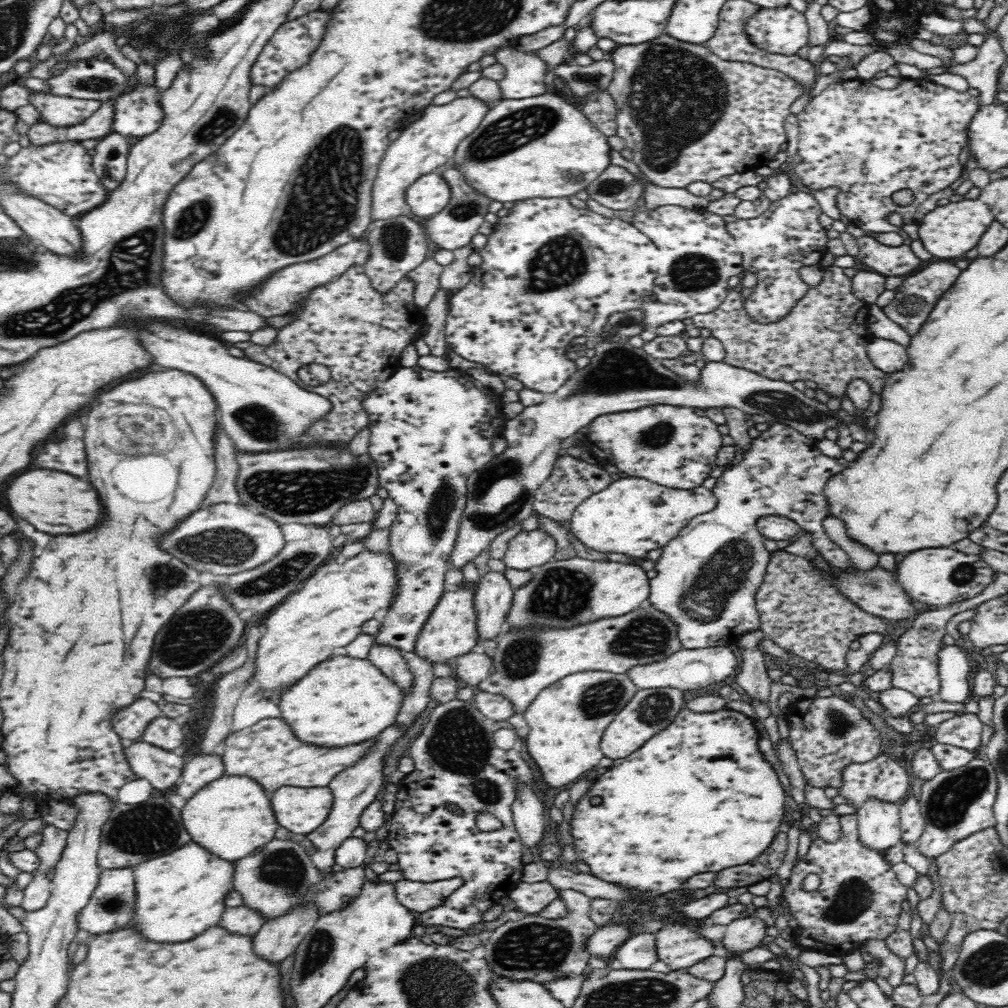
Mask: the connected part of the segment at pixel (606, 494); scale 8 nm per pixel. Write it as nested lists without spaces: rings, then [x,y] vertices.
[[[626,475],[583,500],[573,512],[569,527],[585,545],[600,553],[620,553],[643,560],[650,550],[662,548],[677,537],[688,521],[714,510],[716,505],[713,490],[703,485],[682,490]]]

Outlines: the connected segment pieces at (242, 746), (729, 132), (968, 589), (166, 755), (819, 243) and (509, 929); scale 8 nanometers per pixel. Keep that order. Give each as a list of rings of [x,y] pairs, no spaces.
[[[281,716],[259,720],[238,732],[231,732],[225,739],[224,754],[221,755],[225,774],[255,778],[270,794],[280,786],[329,786],[337,774],[360,762],[377,745],[377,736],[374,736],[366,742],[359,741],[360,744],[342,748],[310,746],[296,736],[292,727]]]
[[[667,32],[648,42],[617,46],[611,52],[611,61],[614,63],[614,79],[608,86],[608,94],[613,98],[618,115],[616,116],[617,136],[624,139],[626,149],[632,153],[632,162],[637,164],[645,174],[647,180],[662,188],[683,188],[691,182],[714,182],[722,176],[753,171],[754,168],[766,166],[774,156],[781,152],[781,146],[788,142],[784,127],[786,118],[791,114],[792,104],[803,94],[803,87],[796,80],[789,78],[779,70],[762,68],[747,62],[725,61],[714,54],[705,44],[692,44],[672,38]]]
[[[953,547],[915,550],[898,564],[896,576],[899,586],[914,603],[937,608],[974,598],[996,579],[984,559]]]
[[[138,740],[124,749],[131,769],[139,778],[146,779],[152,789],[166,791],[177,786],[185,767],[184,757],[174,751]]]
[[[804,191],[770,203],[770,208],[752,220],[736,220],[728,223],[728,232],[736,239],[743,254],[743,270],[758,276],[754,292],[745,300],[748,314],[758,322],[778,322],[806,294],[808,284],[802,281],[798,270],[802,266],[820,263],[827,252],[828,236],[820,226],[822,214],[819,202]]]
[[[572,888],[559,889],[558,893],[569,910],[565,917],[528,915],[520,920],[507,921],[492,931],[490,938],[483,944],[484,958],[496,977],[545,985],[571,974],[582,975],[589,971],[587,942],[597,929],[588,915],[591,898]]]

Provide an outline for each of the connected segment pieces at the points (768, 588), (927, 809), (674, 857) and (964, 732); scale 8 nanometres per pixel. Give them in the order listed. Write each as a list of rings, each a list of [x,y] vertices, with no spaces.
[[[784,549],[771,552],[764,584],[758,589],[755,603],[759,612],[761,630],[766,638],[778,644],[780,648],[793,652],[796,656],[802,656],[810,662],[816,662],[816,664],[824,666],[831,674],[839,675],[840,672],[845,672],[844,670],[847,668],[846,653],[851,652],[849,646],[852,642],[871,632],[883,634],[886,631],[884,620],[874,614],[868,614],[840,593],[840,589],[834,584],[829,572],[818,569],[814,562],[790,554]]]
[[[979,755],[962,768],[943,770],[932,780],[924,781],[919,799],[925,817],[925,829],[917,844],[920,854],[934,861],[948,852],[956,842],[993,827],[996,824],[993,804],[997,788],[998,781],[992,763]]]
[[[688,707],[682,708],[676,718],[655,734],[644,746],[636,752],[632,752],[628,758],[616,760],[608,772],[604,772],[596,784],[586,792],[586,796],[580,798],[580,802],[575,806],[571,828],[576,856],[582,858],[591,868],[591,873],[599,876],[602,880],[613,882],[614,884],[623,884],[623,886],[634,886],[647,892],[650,898],[660,897],[661,894],[672,892],[680,888],[690,876],[700,874],[700,872],[720,872],[731,866],[740,866],[752,862],[757,856],[760,856],[774,841],[778,833],[779,826],[786,820],[789,820],[784,810],[786,802],[786,792],[780,783],[778,773],[766,760],[764,753],[758,747],[760,740],[760,731],[756,728],[755,720],[742,713],[741,711],[728,708],[722,710],[712,710],[712,712],[694,712]]]
[[[960,713],[938,724],[933,731],[934,742],[978,752],[982,722],[977,714]]]

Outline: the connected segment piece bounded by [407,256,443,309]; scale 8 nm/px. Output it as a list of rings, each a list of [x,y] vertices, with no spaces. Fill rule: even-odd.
[[[430,256],[420,266],[416,266],[407,273],[416,286],[416,292],[413,294],[416,306],[421,309],[428,306],[436,291],[440,289],[440,275],[442,272],[443,266]]]

